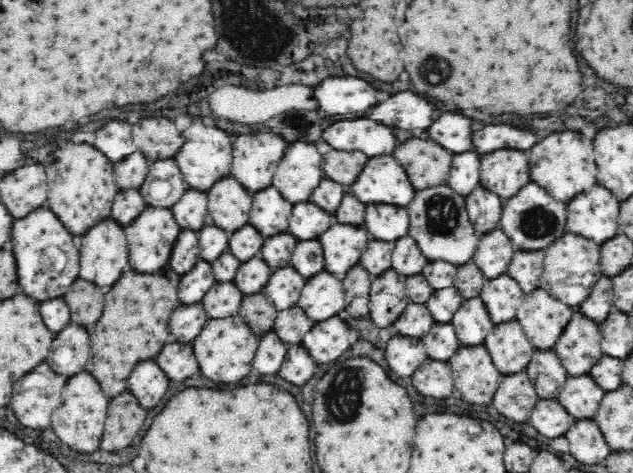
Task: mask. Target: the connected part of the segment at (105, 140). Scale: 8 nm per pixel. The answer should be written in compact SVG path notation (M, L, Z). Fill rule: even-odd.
M109 122L95 134L95 148L99 148L111 162L119 162L137 150L131 138L131 124L127 122Z

